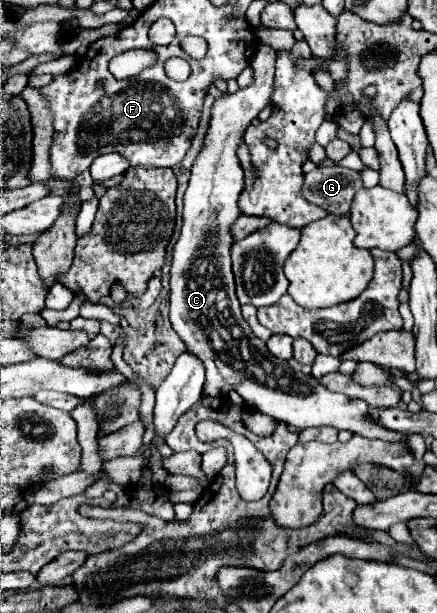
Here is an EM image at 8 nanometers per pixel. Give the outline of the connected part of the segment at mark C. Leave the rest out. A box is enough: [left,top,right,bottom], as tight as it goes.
[169,44,411,451]

